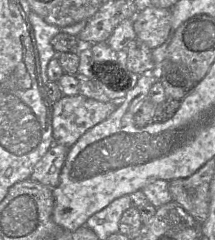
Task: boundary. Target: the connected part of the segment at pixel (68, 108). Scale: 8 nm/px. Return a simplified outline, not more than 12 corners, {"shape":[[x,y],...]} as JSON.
{"shape":[[83,95],[51,106],[54,144],[71,147],[116,108]]}

